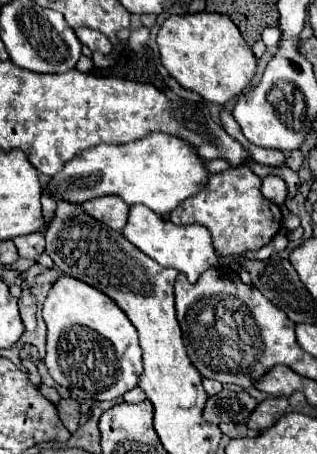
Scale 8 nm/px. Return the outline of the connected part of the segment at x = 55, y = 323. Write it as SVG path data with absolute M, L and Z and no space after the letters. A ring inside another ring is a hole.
M60 276L46 296L42 316L47 326L44 362L56 384L84 400L116 400L136 386L142 370L136 328L112 298L76 278Z

